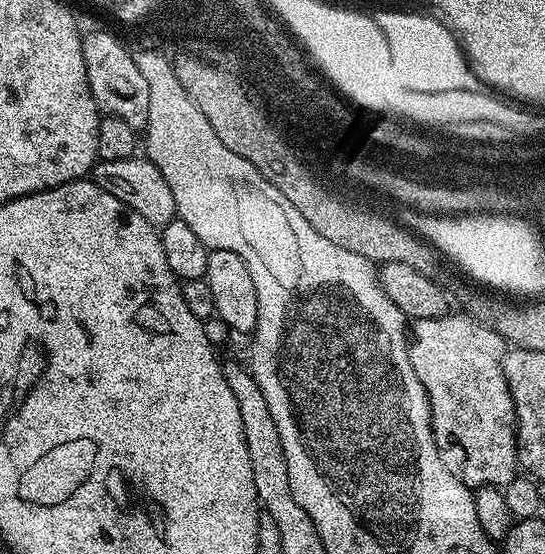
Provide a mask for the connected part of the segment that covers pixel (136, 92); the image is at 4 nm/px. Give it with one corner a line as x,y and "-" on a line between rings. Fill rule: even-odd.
97,29
94,33
85,33
81,38
81,50
83,51
83,63
87,67
87,83
91,87
91,95
95,99
98,110
114,117
122,117
131,128
138,131
144,130
147,123
147,83
135,63
133,53
125,50
125,45
117,37

